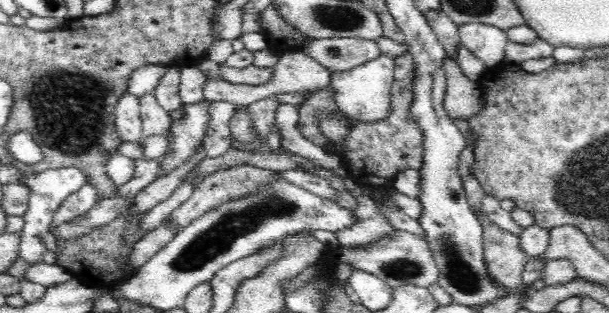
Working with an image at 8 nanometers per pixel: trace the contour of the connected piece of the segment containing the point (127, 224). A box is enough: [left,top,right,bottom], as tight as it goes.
[56,209,148,288]

